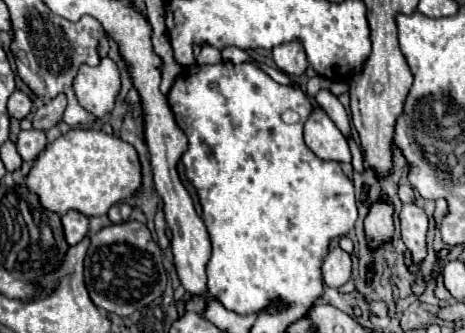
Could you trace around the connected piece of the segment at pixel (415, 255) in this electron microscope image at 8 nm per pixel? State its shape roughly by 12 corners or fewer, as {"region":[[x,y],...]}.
{"region":[[414,203],[400,213],[410,273],[426,259],[428,215]]}

